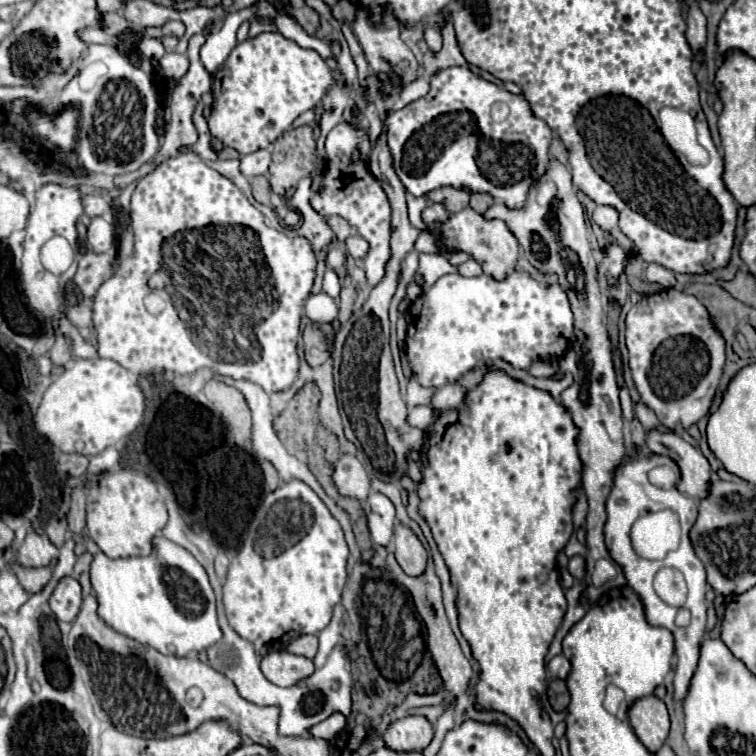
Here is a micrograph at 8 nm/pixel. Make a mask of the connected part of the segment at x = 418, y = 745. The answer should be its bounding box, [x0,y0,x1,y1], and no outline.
[368,716,434,752]

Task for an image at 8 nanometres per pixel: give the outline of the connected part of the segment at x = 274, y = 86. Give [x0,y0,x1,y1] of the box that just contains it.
[208,32,340,154]

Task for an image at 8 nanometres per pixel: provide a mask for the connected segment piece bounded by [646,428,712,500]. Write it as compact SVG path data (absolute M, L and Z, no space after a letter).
M656 428L646 432L646 446L648 446L650 454L668 456L670 460L674 460L678 464L680 480L678 480L676 488L682 494L688 494L694 500L704 498L704 492L708 492L712 470L700 450L690 446L678 434L662 432Z

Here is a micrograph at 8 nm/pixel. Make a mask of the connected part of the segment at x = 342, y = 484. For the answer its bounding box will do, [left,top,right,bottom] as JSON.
[332,454,370,500]

